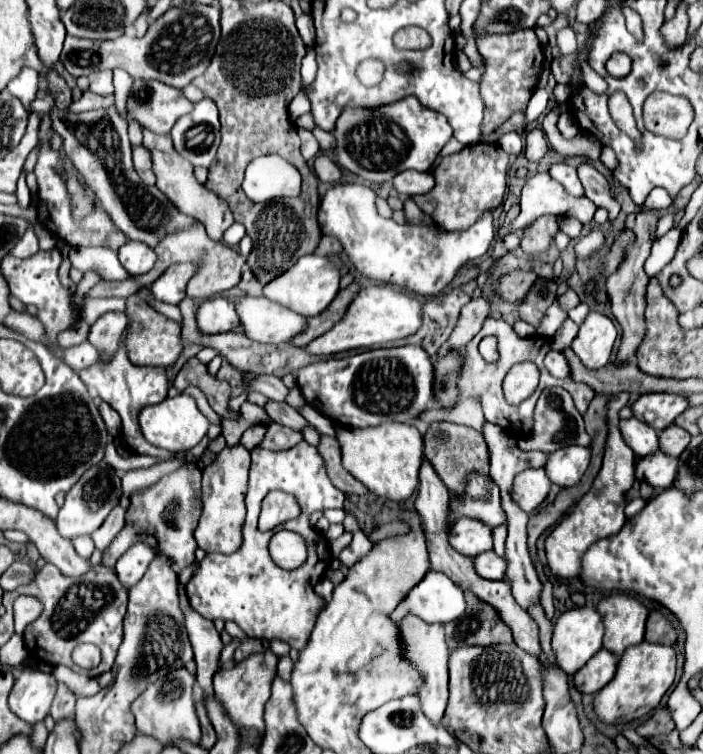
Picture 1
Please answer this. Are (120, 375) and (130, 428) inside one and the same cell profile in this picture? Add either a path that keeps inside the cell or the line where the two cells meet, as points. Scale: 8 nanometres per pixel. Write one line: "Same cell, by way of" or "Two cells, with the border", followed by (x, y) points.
Same cell, by way of (127, 418)

